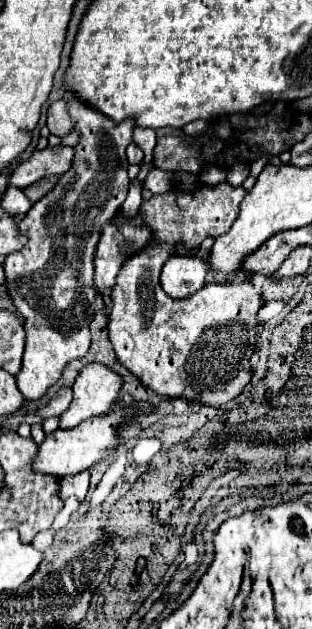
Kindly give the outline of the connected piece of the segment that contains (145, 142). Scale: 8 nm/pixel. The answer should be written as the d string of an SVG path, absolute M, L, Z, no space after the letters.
M135 128L133 130L133 142L143 148L144 160L141 162L141 171L137 177L140 180L145 180L146 176L151 170L151 163L153 161L153 148L155 148L155 132L153 130L143 130L143 128Z

